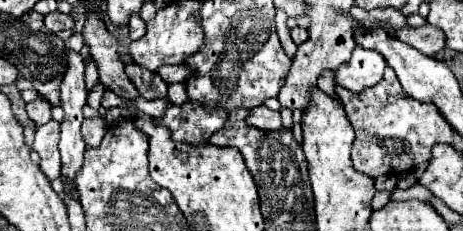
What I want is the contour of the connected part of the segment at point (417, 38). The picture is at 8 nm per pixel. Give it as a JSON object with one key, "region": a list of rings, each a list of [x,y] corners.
{"region":[[[357,23],[357,29],[361,31],[375,31],[375,29],[383,29],[387,31],[389,37],[399,39],[411,47],[415,47],[417,51],[423,51],[425,55],[435,55],[437,51],[445,49],[445,39],[443,39],[443,31],[437,27],[431,27],[429,23],[421,25],[421,27],[401,27],[395,29],[389,23],[373,23],[371,27],[365,27],[363,23]]]}

